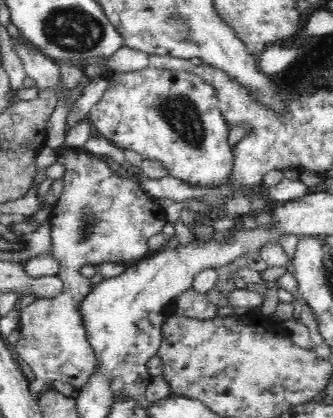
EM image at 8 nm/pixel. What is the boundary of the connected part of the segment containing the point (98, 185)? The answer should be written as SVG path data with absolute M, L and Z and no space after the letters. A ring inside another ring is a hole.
M60 147L56 150L57 162L65 167L63 189L53 212L50 216L52 228L52 243L54 258L59 261L58 277L63 281L63 290L59 296L48 299L37 299L22 309L20 314L20 336L16 343L16 353L33 370L35 380L30 383L29 389L33 399L37 401L41 394L52 387L53 382L65 382L81 390L85 384L97 376L100 371L101 360L89 341L88 330L85 327L85 316L81 311L84 298L91 292L90 279L79 271L85 264L101 264L104 262L132 263L146 258L149 255L147 241L151 236L159 234L167 224L164 208L158 200L151 198L139 182L129 181L111 169L105 155L96 155L81 149Z

